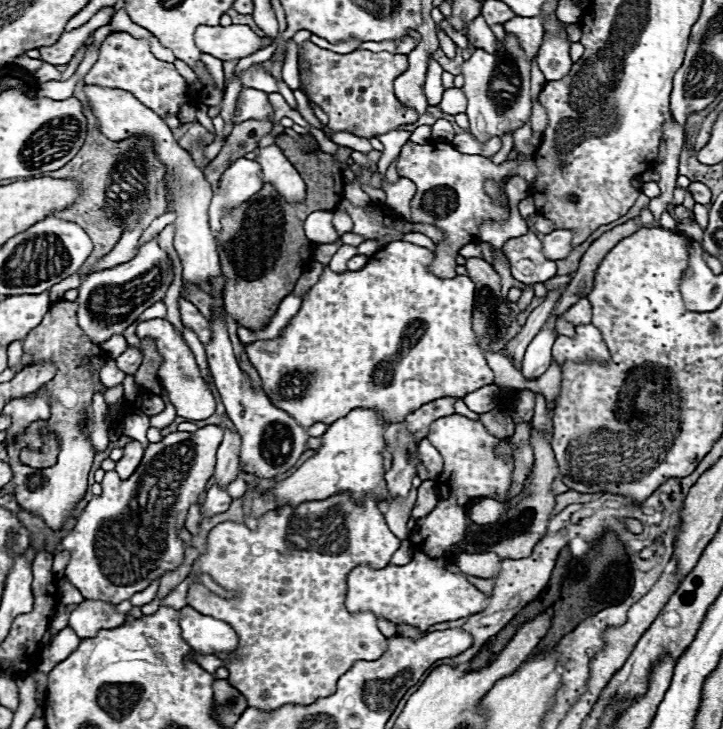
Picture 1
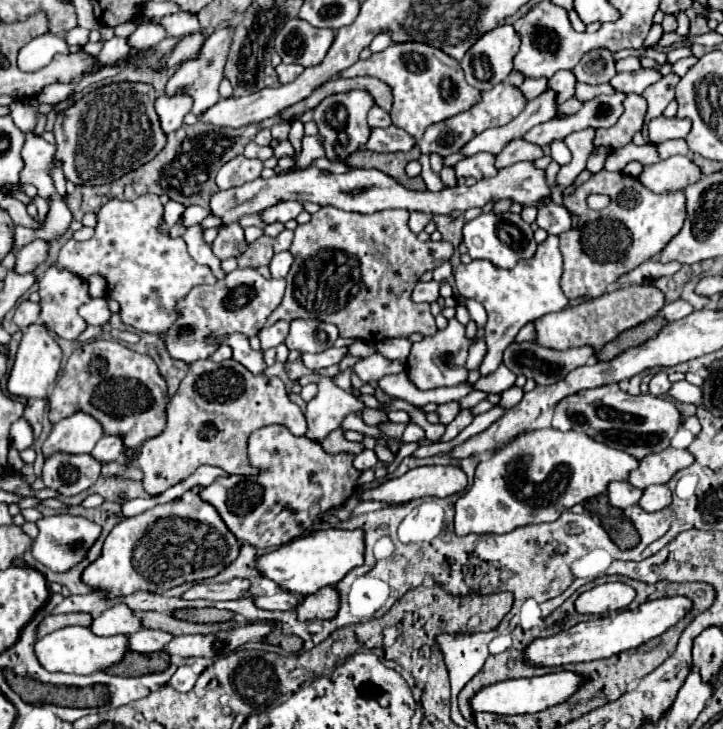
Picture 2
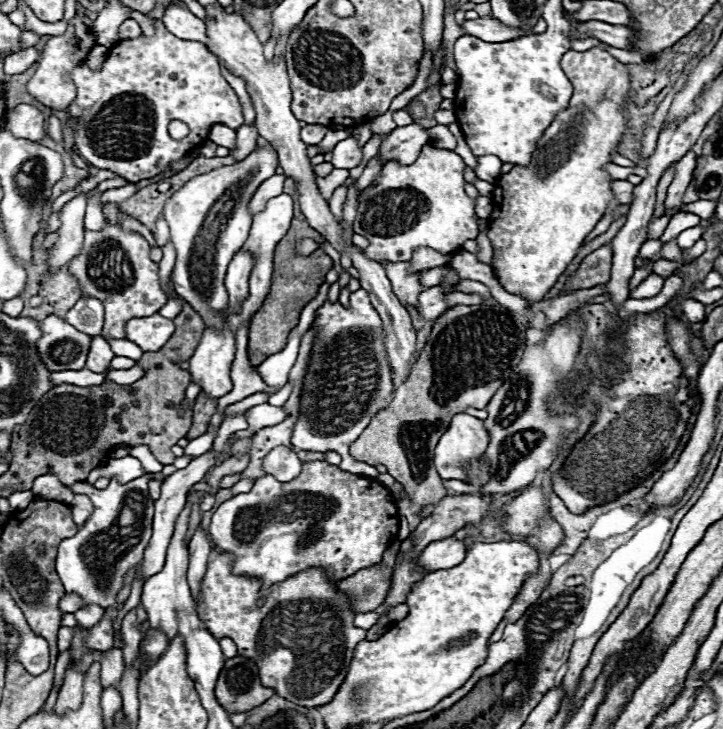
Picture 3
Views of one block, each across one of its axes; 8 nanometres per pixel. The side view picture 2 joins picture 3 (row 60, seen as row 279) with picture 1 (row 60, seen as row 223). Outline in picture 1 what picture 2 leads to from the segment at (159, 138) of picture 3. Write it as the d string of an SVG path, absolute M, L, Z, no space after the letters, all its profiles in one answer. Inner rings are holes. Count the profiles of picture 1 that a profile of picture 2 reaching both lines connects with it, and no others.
M126 32L110 34L100 46L100 58L86 74L86 84L96 84L102 88L118 88L134 94L142 104L150 106L158 116L166 116L168 112L178 114L182 104L198 104L194 94L188 90L186 80L176 72L174 64L162 62L152 56L150 42L144 38L134 38Z

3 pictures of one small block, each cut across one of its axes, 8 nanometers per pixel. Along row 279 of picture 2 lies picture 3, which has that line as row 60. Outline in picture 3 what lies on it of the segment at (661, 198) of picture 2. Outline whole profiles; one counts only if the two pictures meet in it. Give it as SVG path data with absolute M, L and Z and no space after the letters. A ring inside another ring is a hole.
M600 44L598 48L590 48L586 52L568 50L562 58L562 70L572 82L574 94L568 106L560 110L544 130L536 150L532 152L530 164L514 166L508 174L502 174L496 180L496 190L492 196L494 210L488 218L488 238L494 248L500 248L500 254L494 260L498 280L506 292L524 296L530 304L544 298L550 286L572 262L584 238L594 230L610 206L614 198L610 186L614 180L608 176L606 164L610 164L612 156L618 154L616 148L626 132L626 94L630 90L630 74L626 64L612 58L604 50L604 44Z

